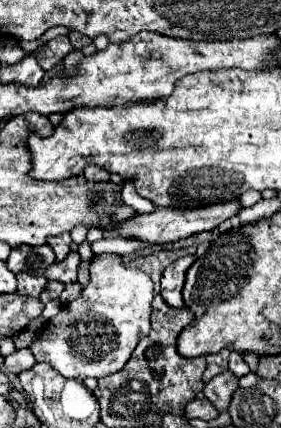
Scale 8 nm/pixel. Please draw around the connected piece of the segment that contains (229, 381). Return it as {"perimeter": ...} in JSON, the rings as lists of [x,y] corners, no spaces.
{"perimeter":[[[225,370],[217,376],[213,376],[209,382],[205,382],[203,394],[217,410],[227,410],[231,402],[231,394],[237,390],[237,376],[231,370]]]}

